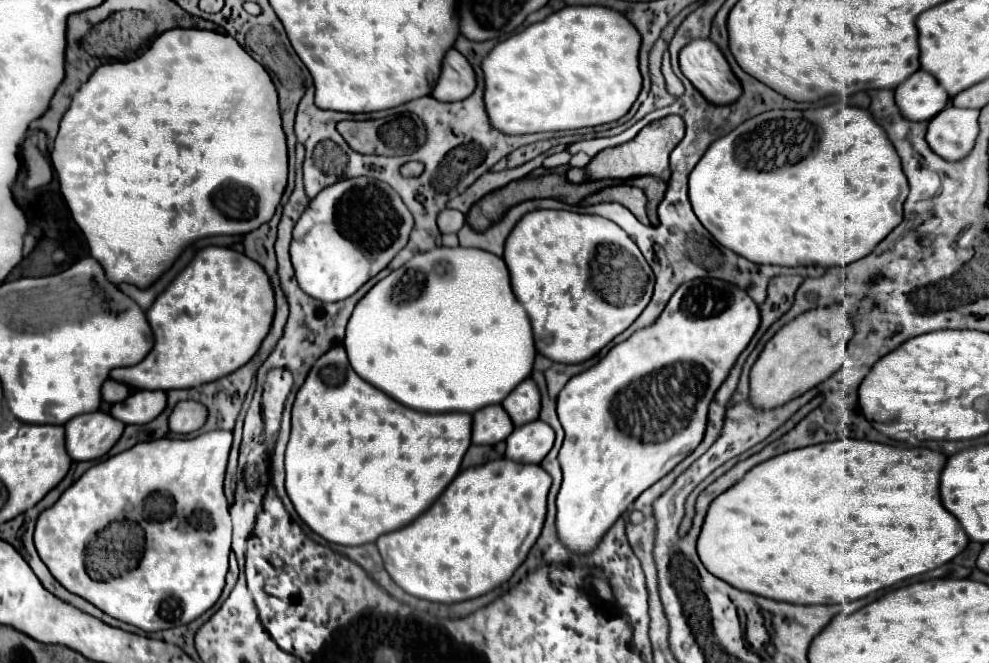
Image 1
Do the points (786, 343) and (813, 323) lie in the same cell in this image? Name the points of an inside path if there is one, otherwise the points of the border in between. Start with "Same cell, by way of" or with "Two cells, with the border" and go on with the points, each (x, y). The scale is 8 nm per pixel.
Same cell, by way of (797, 330)

